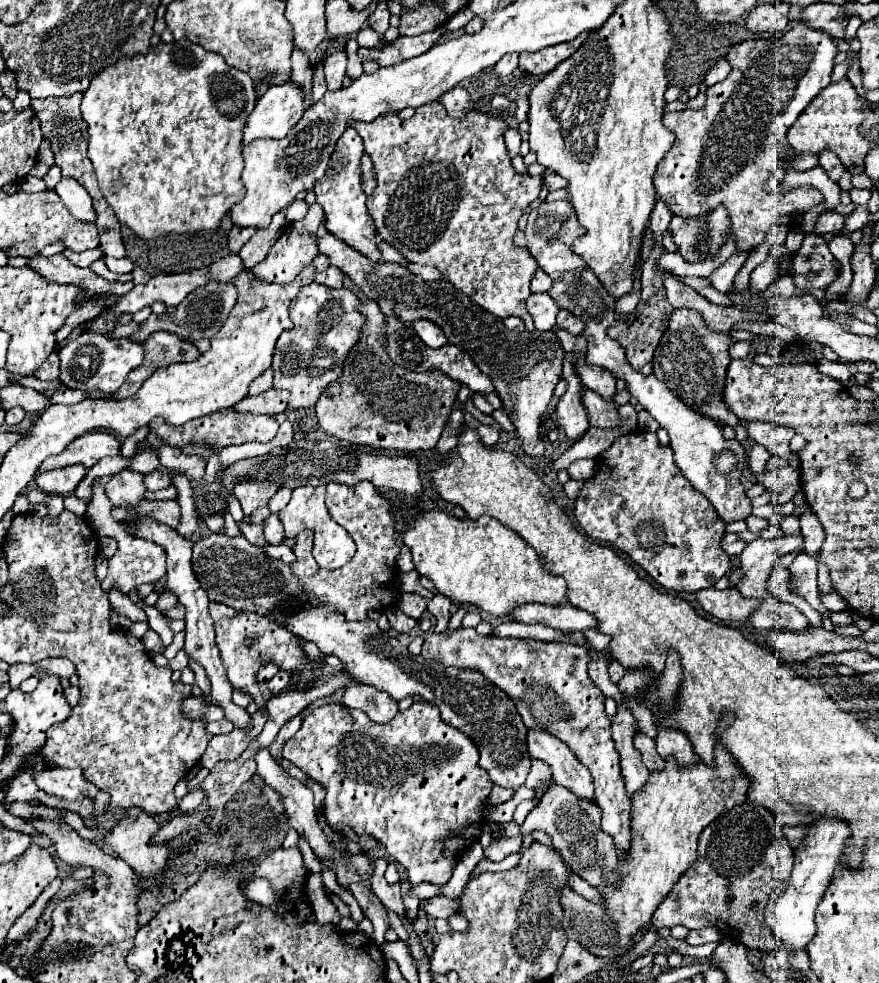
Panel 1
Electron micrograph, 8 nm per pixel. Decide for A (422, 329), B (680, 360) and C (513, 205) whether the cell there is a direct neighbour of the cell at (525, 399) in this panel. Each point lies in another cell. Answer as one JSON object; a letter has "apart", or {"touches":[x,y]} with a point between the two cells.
{"A":{"touches":[436,325]},"B":"apart","C":{"touches":[472,299]}}

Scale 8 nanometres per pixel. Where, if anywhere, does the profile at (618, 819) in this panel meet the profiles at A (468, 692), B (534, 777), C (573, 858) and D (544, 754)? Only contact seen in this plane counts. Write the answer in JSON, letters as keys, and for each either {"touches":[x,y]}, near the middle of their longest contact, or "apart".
{"A":{"touches":[484,677]},"B":"apart","C":{"touches":[605,831]},"D":{"touches":[574,755]}}

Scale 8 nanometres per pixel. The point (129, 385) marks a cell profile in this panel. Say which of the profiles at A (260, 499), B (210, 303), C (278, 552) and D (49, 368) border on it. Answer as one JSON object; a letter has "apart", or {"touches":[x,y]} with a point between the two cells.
{"A":"apart","B":{"touches":[170,333]},"C":"apart","D":"apart"}

